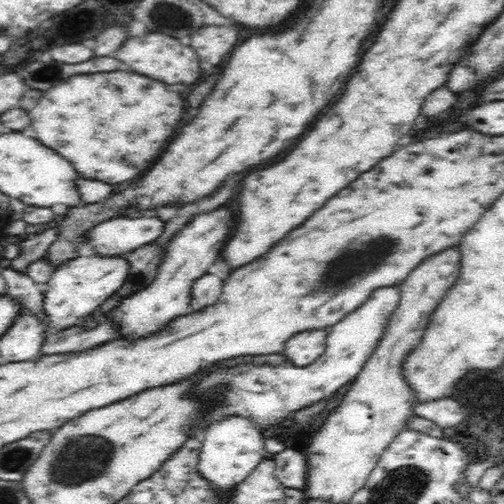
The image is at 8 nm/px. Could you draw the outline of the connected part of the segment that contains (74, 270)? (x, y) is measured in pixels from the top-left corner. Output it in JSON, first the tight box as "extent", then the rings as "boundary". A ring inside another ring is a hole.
{"extent":[44,253,130,330],"boundary":[[[97,253],[77,254],[66,264],[55,268],[44,296],[46,325],[52,330],[64,330],[79,324],[82,316],[93,314],[126,281],[130,265],[121,256],[101,256]]]}

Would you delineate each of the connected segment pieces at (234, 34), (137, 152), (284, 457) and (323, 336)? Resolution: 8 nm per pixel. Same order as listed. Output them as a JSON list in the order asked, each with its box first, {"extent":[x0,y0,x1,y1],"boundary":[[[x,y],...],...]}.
[{"extent":[190,26,238,64],"boundary":[[[202,26],[190,36],[190,46],[198,58],[208,64],[220,64],[238,42],[238,30],[232,26]]]},{"extent":[30,72,184,184],"boundary":[[[136,72],[72,76],[44,92],[30,110],[36,138],[70,160],[88,180],[120,184],[134,180],[162,154],[184,114],[184,100],[160,80]]]},{"extent":[272,447,307,488],"boundary":[[[286,447],[272,457],[276,478],[286,487],[305,488],[307,483],[307,460],[304,452]]]},{"extent":[282,329,327,367],"boundary":[[[325,329],[297,332],[286,342],[282,354],[289,364],[297,367],[312,364],[326,350],[327,333]]]}]

